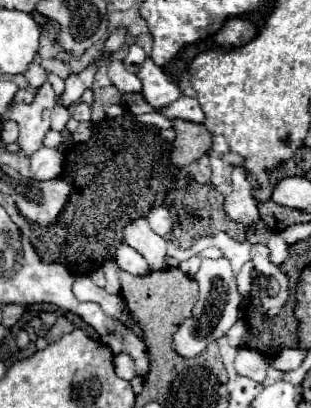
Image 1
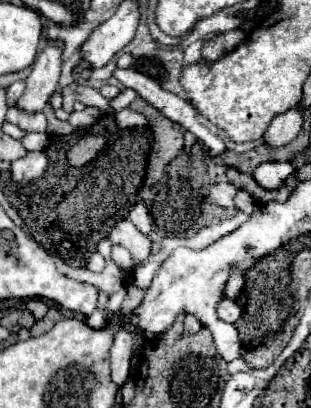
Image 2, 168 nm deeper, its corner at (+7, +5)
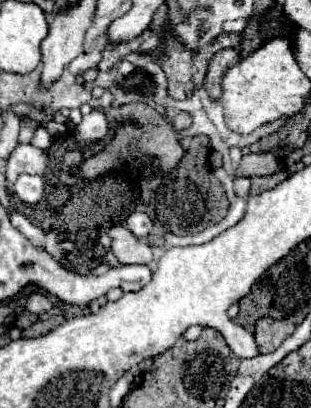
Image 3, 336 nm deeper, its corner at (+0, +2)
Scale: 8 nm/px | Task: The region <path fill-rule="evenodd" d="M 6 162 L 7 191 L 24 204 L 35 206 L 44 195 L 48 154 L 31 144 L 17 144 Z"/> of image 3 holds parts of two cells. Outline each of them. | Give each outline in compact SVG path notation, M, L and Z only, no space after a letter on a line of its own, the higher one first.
M17 144L6 162L7 166L4 174L6 188L10 193L15 180L21 173L45 176L46 170L48 170L48 154L31 144Z
M21 173L12 186L11 194L20 199L24 204L35 206L44 195L45 176Z

